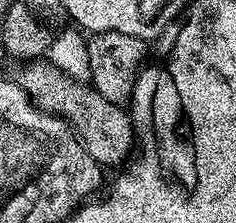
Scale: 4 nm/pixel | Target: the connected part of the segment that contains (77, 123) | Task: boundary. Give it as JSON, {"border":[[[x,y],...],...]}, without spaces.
{"border":[[[50,61],[26,62],[19,69],[18,81],[20,87],[28,93],[29,100],[39,110],[64,119],[72,127],[86,152],[90,152],[90,156],[94,156],[101,167],[119,167],[129,161],[134,150],[134,122],[123,105],[106,100],[106,96],[99,94],[87,81],[72,79]]]}

